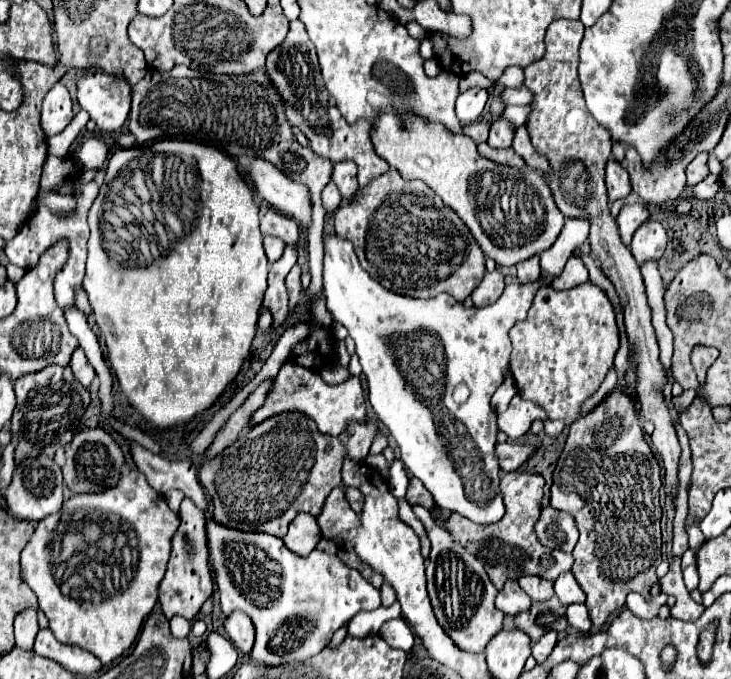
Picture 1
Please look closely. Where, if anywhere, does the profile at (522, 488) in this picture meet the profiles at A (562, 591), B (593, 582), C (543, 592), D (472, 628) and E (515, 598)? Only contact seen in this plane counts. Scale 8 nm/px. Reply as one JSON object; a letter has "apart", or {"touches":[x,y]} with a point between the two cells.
{"A":{"touches":[560,573]},"B":{"touches":[573,561]},"C":{"touches":[536,576]},"D":{"touches":[485,569]},"E":{"touches":[506,580]}}

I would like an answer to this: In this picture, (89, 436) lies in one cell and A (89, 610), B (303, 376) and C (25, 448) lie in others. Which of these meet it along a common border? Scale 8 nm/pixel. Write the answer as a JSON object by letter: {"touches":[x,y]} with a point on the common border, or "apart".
{"A":{"touches":[105,488]},"B":"apart","C":{"touches":[68,443]}}

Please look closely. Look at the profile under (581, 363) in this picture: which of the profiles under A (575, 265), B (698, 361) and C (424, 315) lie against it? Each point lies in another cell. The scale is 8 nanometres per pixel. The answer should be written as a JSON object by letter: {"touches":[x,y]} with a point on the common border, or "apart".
{"A":{"touches":[569,288]},"B":"apart","C":{"touches":[516,323]}}

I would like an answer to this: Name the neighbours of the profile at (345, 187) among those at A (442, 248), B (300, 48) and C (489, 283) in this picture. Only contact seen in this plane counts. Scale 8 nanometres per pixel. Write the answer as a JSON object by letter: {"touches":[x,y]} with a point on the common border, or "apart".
{"A":{"touches":[351,196]},"B":{"touches":[356,166]},"C":"apart"}

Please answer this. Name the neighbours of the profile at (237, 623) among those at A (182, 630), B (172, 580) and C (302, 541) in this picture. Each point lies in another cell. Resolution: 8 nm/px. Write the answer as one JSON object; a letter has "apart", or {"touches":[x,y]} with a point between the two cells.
{"A":"apart","B":"apart","C":"apart"}

